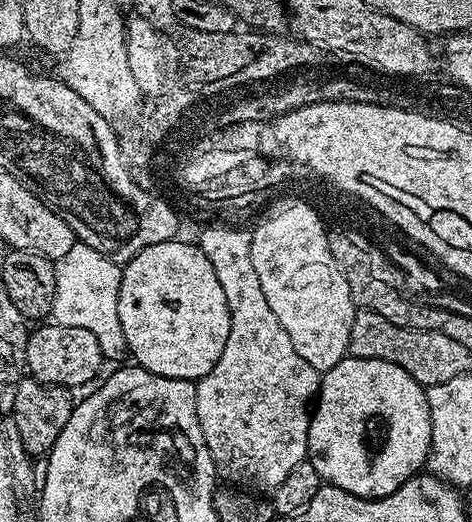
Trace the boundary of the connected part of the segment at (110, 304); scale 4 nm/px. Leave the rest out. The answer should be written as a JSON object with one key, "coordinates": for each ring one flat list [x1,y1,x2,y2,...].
{"coordinates":[[78,241,73,245,73,249,69,249,69,253,65,253,65,257,61,257,55,263,55,296,53,297,50,318,66,327,89,329,89,333,93,333,93,337,97,337,103,350,103,358,107,361,119,359,122,355,128,354,125,333,121,329,121,317,117,313,122,276,123,267,111,256,103,255,97,249]]}

